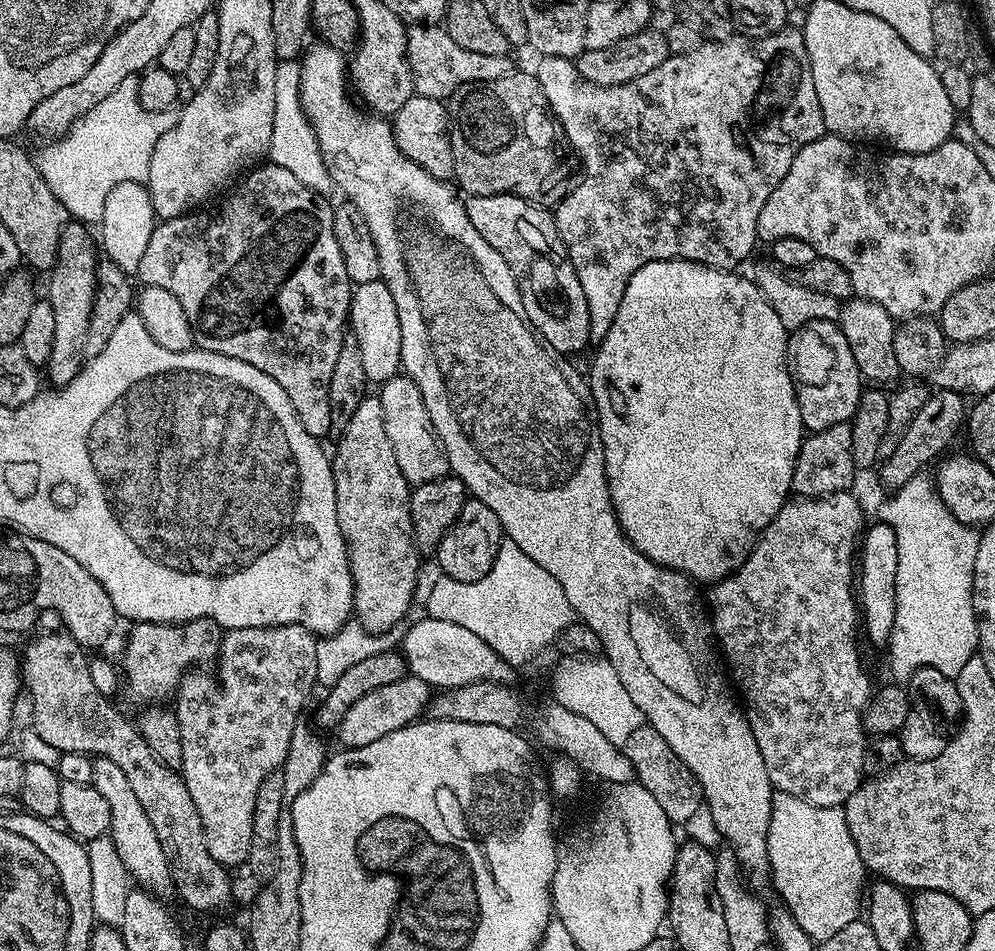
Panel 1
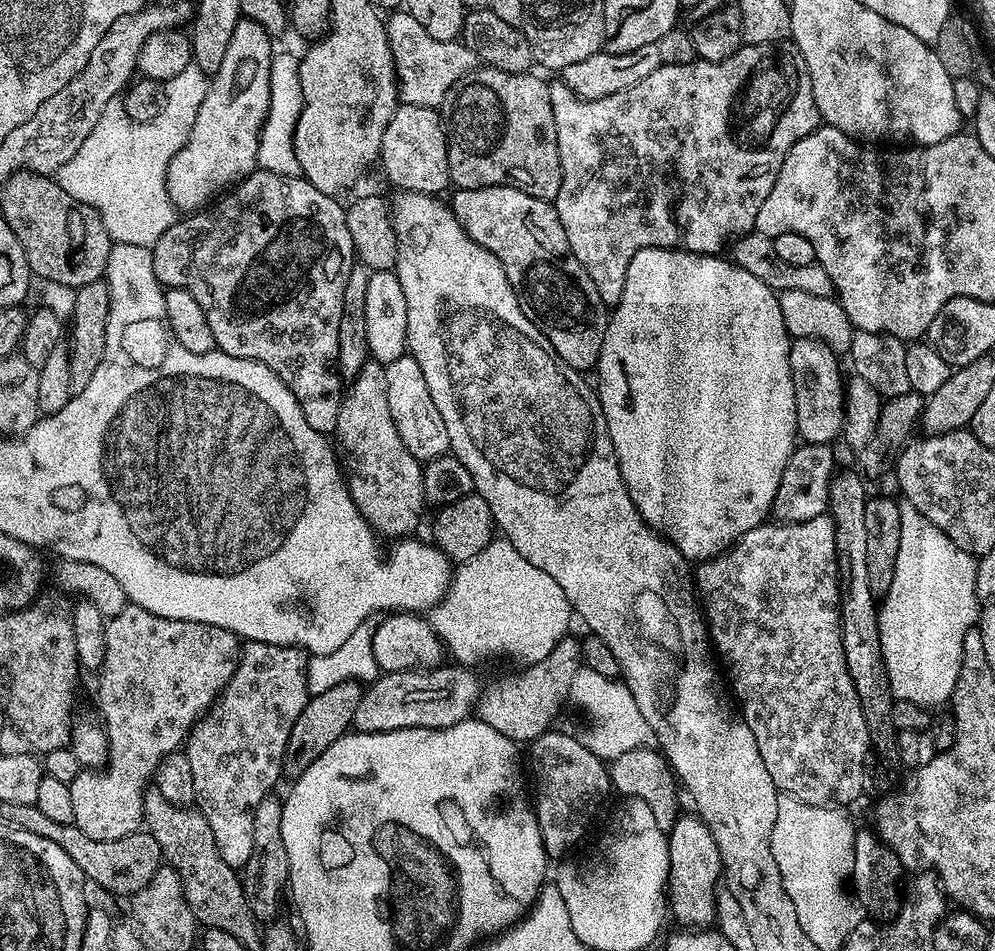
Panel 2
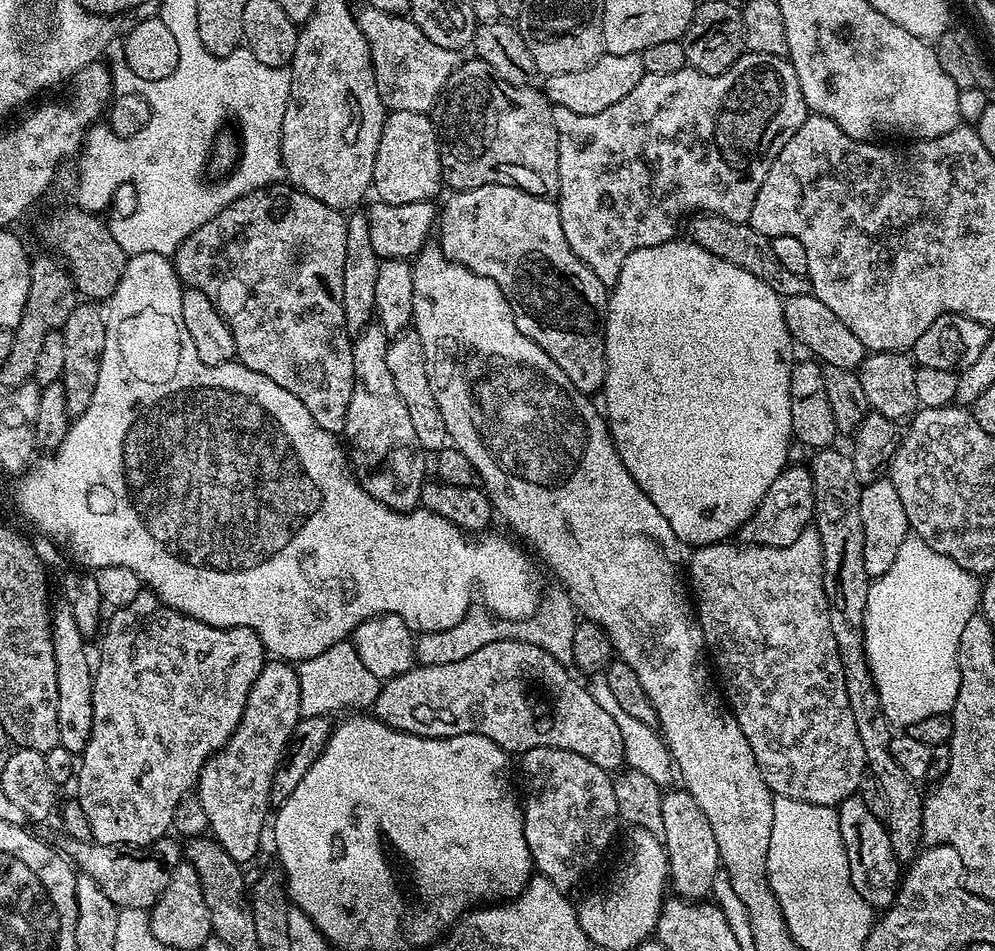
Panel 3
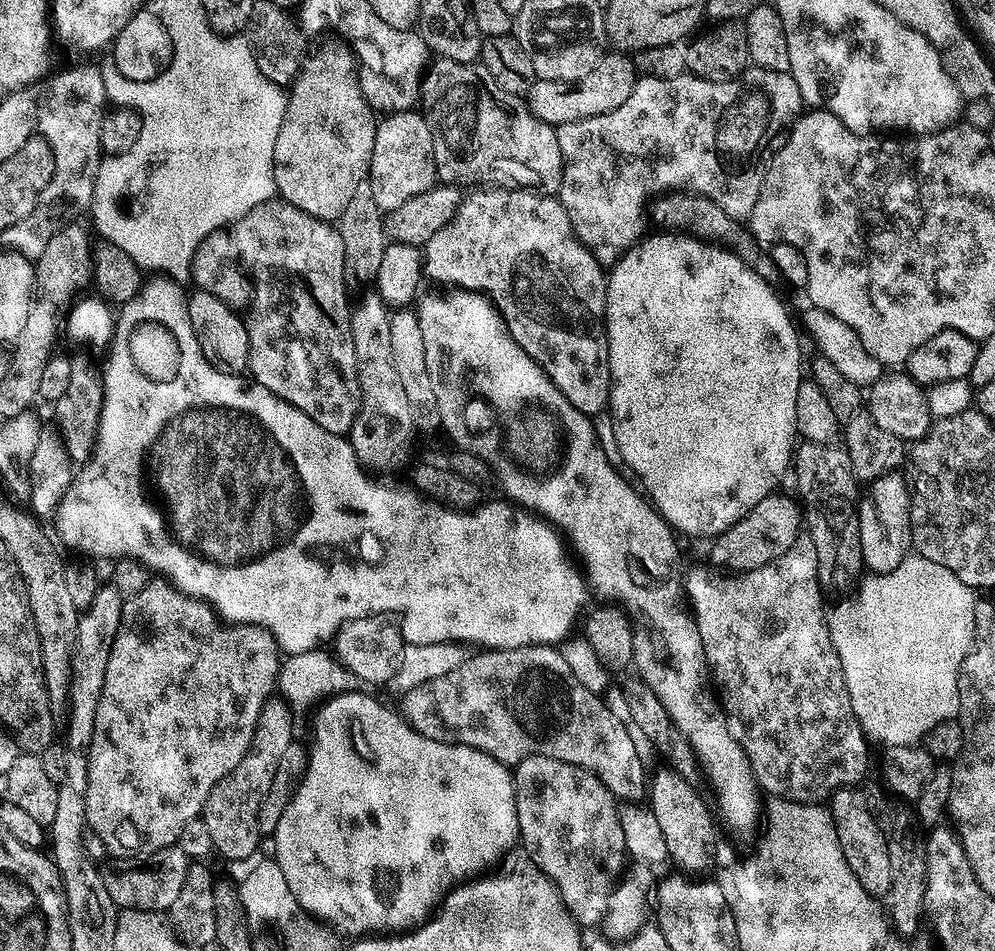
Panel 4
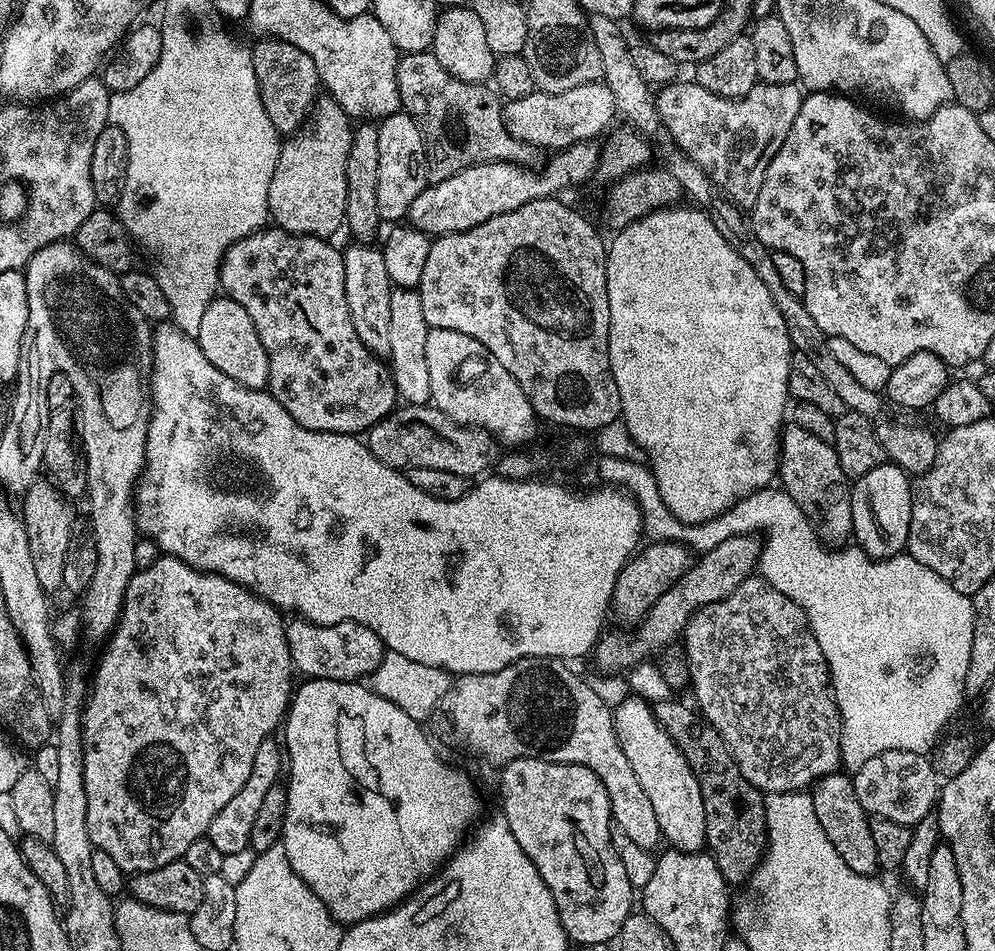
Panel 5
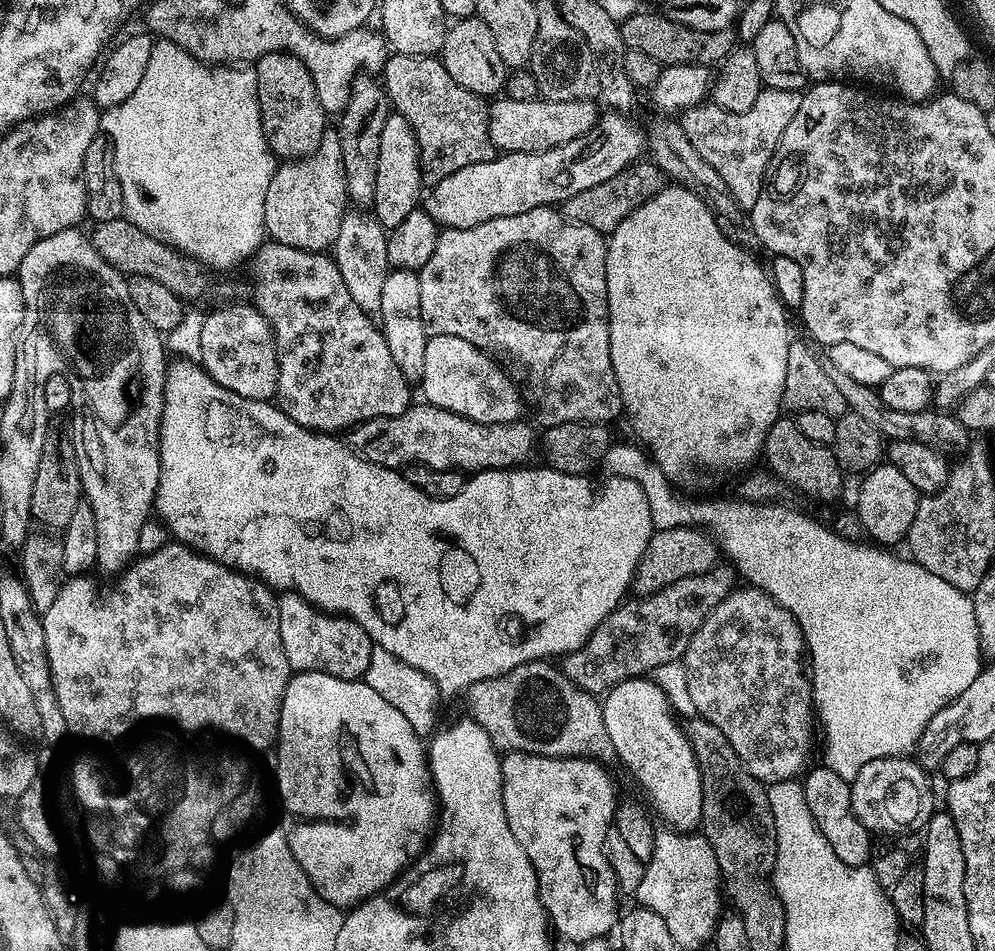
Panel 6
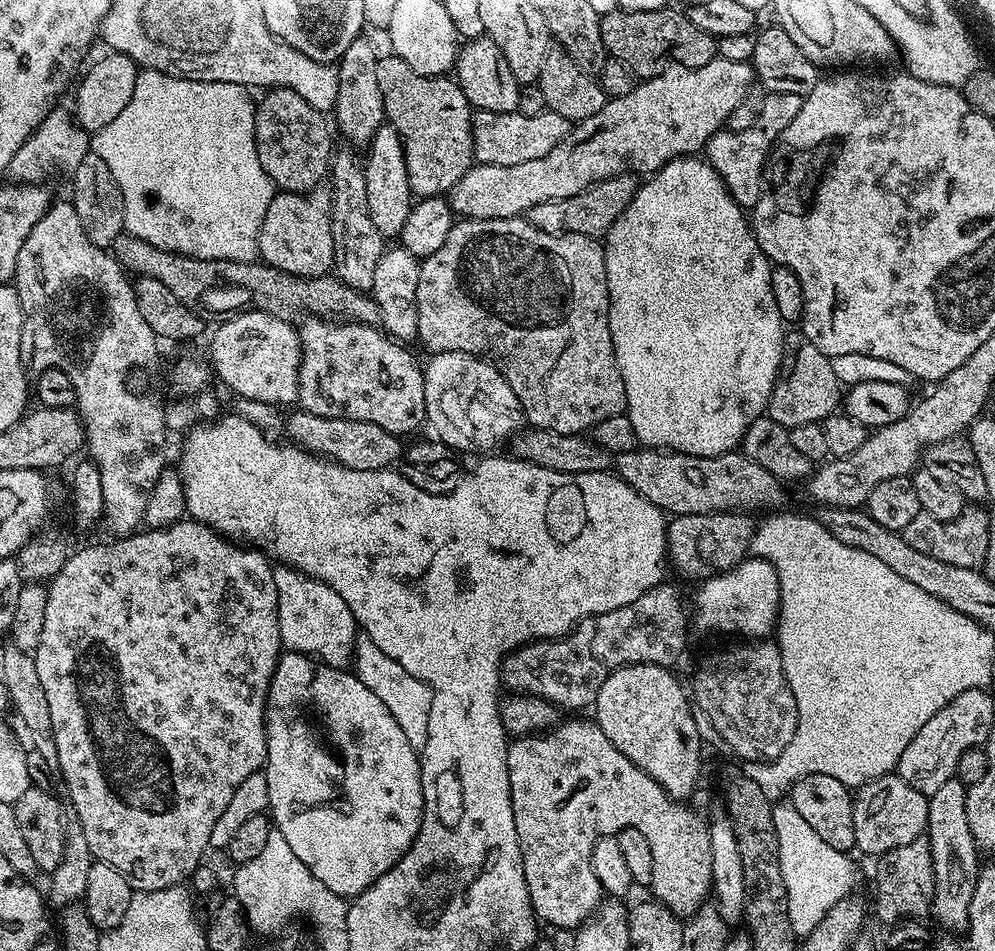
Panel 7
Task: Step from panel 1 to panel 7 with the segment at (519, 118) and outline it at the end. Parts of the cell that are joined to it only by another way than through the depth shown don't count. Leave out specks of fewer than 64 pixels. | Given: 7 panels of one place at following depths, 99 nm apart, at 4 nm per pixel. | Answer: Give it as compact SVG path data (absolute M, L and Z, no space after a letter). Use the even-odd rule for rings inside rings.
M395 54L380 56L378 87L382 90L387 123L402 138L406 154L406 172L413 197L444 196L472 169L472 118L474 107L455 79L423 76Z

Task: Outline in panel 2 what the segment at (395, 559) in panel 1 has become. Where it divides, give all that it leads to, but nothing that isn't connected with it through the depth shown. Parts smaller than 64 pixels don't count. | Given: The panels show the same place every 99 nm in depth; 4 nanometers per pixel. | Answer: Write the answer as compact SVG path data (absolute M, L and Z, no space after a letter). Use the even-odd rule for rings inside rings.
M368 359L358 378L347 385L344 401L338 410L334 444L350 498L354 498L354 506L358 506L373 532L381 537L411 537L426 509L422 490L424 470L421 461L406 450L405 443L398 436L398 426L394 426L394 418L390 418L385 365Z

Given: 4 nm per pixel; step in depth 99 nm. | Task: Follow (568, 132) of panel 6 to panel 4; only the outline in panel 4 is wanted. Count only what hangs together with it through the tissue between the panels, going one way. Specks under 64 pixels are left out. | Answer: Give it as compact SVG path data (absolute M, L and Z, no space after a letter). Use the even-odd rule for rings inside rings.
M604 55L598 66L594 66L594 70L586 74L586 78L577 80L574 84L535 80L526 95L529 111L542 122L559 126L618 110L618 106L622 106L622 102L630 98L630 90L634 90L638 73L635 63L627 55L616 55L620 56Z

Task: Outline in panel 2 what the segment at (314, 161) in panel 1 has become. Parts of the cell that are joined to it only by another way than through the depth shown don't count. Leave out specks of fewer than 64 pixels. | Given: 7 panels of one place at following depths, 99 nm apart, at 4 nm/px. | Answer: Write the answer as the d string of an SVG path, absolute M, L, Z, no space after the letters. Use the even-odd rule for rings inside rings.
M277 51L270 66L270 106L268 117L260 131L257 165L263 171L279 176L300 176L298 158L294 152L294 134L302 114L302 82L300 81L300 56L292 52Z

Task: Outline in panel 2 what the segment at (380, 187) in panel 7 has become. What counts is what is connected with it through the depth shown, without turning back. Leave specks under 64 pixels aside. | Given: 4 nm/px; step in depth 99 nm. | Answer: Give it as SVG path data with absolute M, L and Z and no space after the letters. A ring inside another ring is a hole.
M401 103L382 134L378 164L379 167L384 167L389 182L394 186L393 189L402 192L421 192L427 196L436 196L444 187L449 187L448 133L441 113L435 108Z

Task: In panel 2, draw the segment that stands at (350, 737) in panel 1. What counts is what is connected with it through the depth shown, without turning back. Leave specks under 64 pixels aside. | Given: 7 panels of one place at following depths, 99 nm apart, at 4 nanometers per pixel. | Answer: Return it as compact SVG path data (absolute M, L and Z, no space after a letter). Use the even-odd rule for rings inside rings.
M441 666L422 672L385 672L364 688L364 696L354 710L352 728L357 732L389 732L403 728L449 728L473 715L480 699L482 683L468 666Z

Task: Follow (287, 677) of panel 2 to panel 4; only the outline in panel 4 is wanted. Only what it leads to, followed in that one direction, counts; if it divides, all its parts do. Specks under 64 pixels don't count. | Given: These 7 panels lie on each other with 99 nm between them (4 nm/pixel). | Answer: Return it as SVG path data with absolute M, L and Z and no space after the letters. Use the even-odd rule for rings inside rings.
M273 698L265 704L256 723L252 744L233 772L223 776L218 786L210 792L202 813L202 822L210 833L216 847L215 855L225 856L228 860L251 861L257 855L256 847L262 843L258 826L258 806L270 790L270 781L274 778L274 769L283 756L289 755L292 744L292 723L294 718L283 699Z

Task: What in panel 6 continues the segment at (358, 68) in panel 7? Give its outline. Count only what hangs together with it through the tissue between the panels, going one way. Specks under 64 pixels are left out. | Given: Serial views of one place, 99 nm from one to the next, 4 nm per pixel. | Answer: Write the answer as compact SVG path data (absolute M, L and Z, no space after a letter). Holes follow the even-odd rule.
M359 74L353 77L348 101L346 102L344 111L339 113L337 120L340 121L334 124L334 131L338 134L340 145L342 146L342 166L346 174L348 198L355 205L371 205L374 198L374 185L378 182L378 149L382 138L382 126L386 126L386 118L389 114L390 105L383 83L372 74Z

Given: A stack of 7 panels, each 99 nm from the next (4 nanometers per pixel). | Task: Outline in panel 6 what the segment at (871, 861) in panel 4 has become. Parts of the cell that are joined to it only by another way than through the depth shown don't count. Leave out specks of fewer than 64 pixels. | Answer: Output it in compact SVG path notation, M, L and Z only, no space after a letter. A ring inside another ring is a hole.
M823 766L811 768L807 769L802 783L806 790L806 806L810 806L810 814L814 814L814 822L818 830L822 830L822 838L830 842L830 850L834 850L834 854L838 854L838 858L842 858L846 866L865 867L874 856L873 837L866 830L866 826L858 822L854 814L851 783L838 774L834 774L834 770L829 768Z

